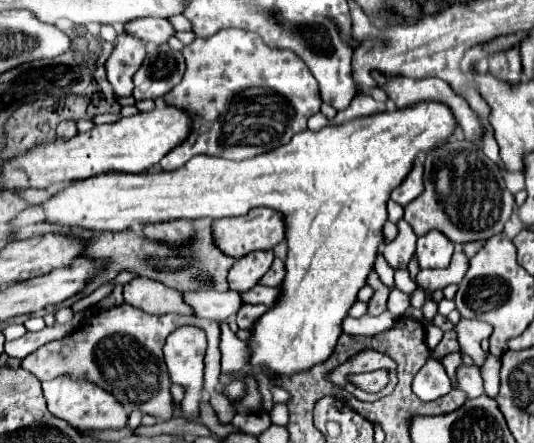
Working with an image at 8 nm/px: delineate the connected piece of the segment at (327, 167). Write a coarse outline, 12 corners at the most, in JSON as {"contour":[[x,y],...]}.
{"contour":[[392,108],[242,162],[78,180],[48,222],[114,232],[288,216],[248,364],[332,356],[386,202],[458,122]]}

